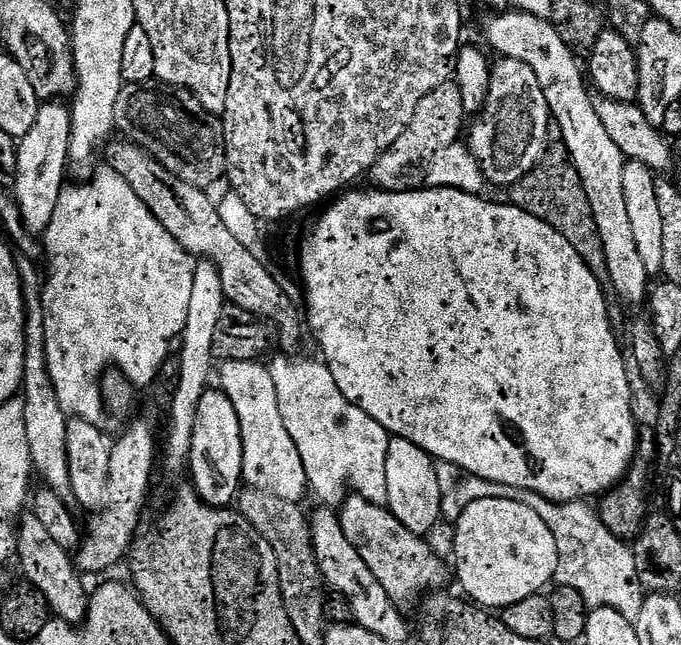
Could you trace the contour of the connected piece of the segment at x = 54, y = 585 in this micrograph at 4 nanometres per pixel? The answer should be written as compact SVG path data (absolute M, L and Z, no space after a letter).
M26 512L16 526L14 550L20 560L23 579L39 590L48 604L49 611L66 624L81 625L87 616L88 592L82 584L73 557L50 537L47 529L31 513Z

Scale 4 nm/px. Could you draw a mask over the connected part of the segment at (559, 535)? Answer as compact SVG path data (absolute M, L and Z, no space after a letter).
M464 478L453 492L443 493L440 510L445 521L455 522L460 512L470 502L482 498L506 498L508 500L521 500L546 526L550 526L550 534L554 534L554 542L558 546L558 566L554 577L557 585L578 590L586 602L616 602L612 600L632 600L638 593L636 578L636 559L631 547L620 540L606 526L602 526L595 507L587 508L580 500L569 500L565 504L556 504L553 500L542 498L533 492L521 488L511 488L495 484L489 480Z

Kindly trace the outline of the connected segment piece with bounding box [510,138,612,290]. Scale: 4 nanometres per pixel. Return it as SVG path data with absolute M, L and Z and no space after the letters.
M551 139L545 149L545 159L514 184L511 192L511 203L546 222L554 230L558 230L562 238L578 251L586 266L590 268L590 272L594 274L600 288L606 290L611 287L612 279L606 266L604 247L601 244L601 236L597 232L597 223L592 219L591 213L583 212L587 209L585 190L576 168L568 161L568 151L563 140Z

